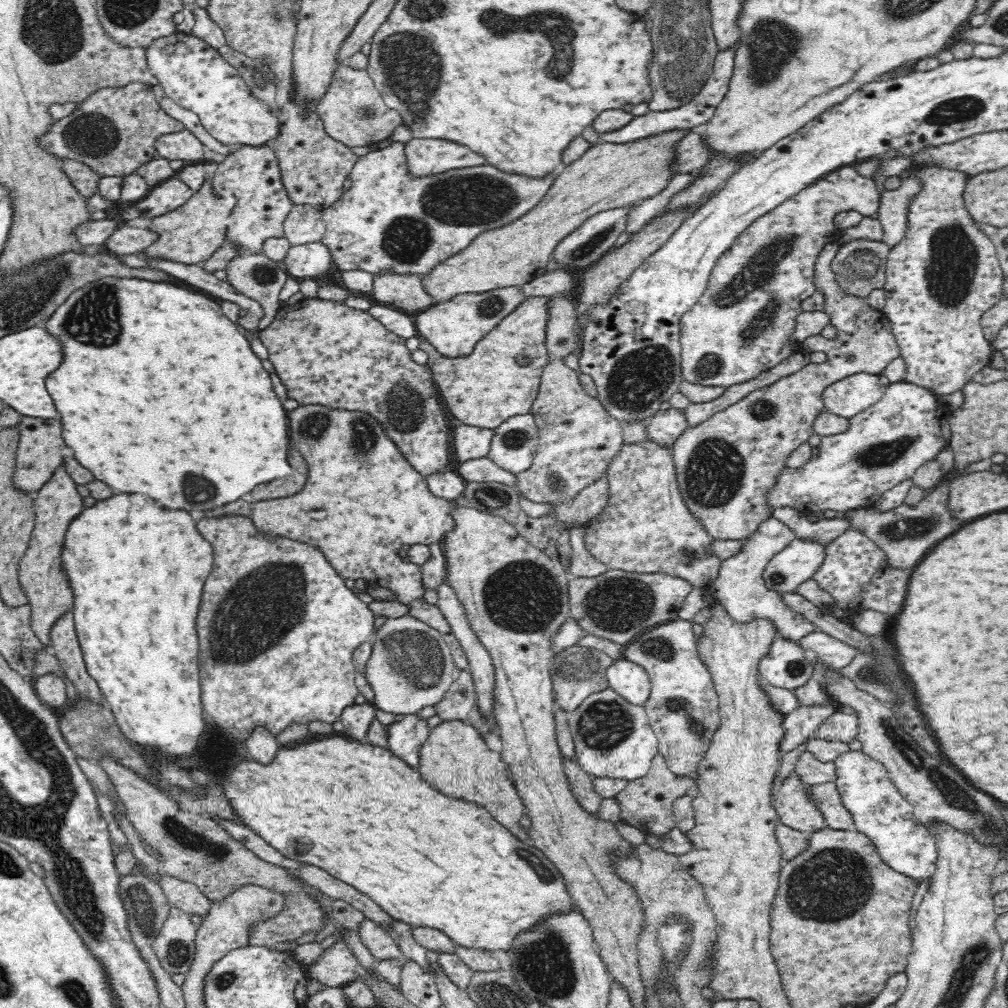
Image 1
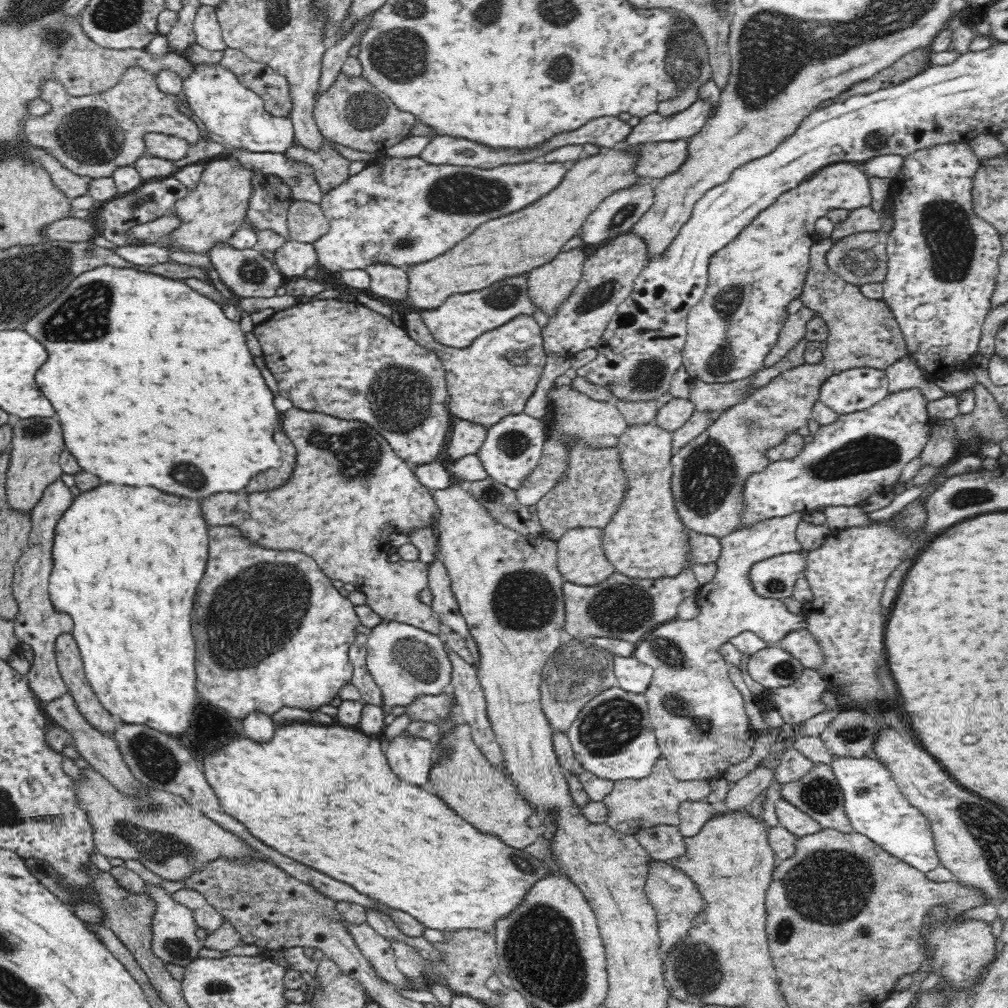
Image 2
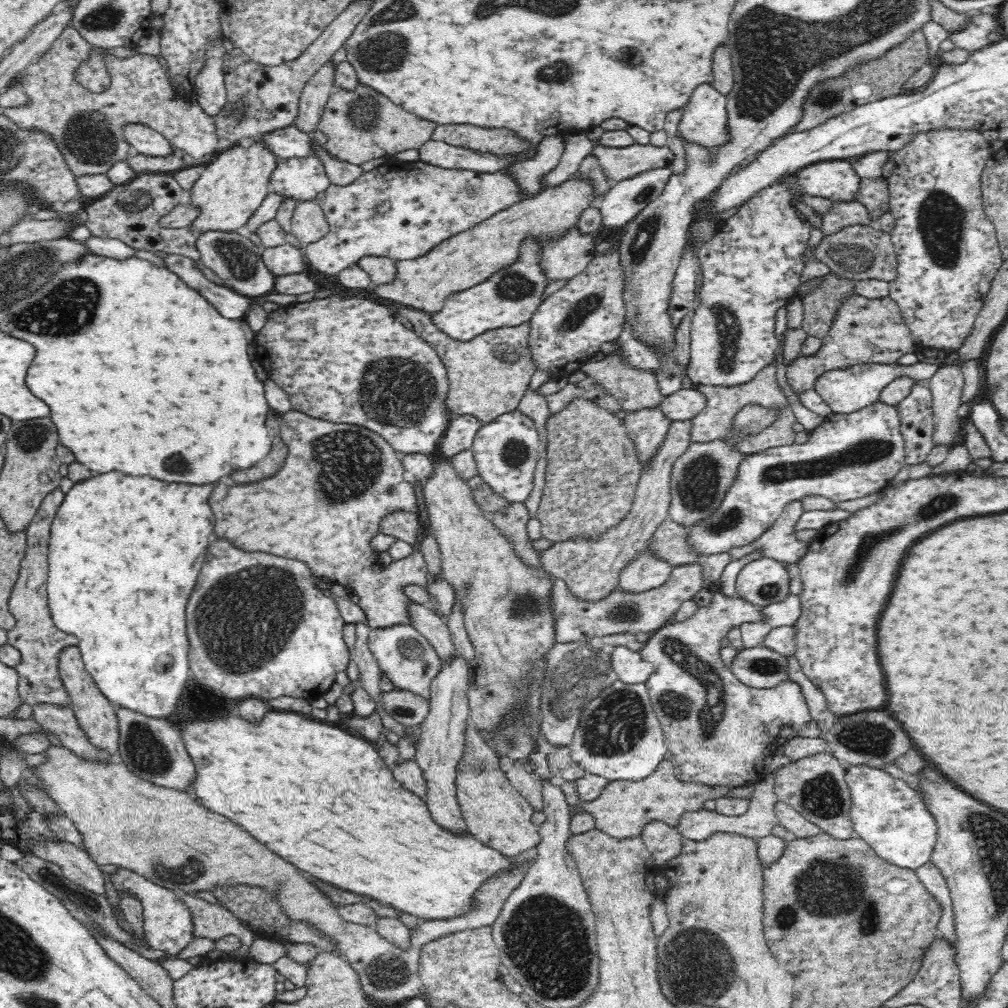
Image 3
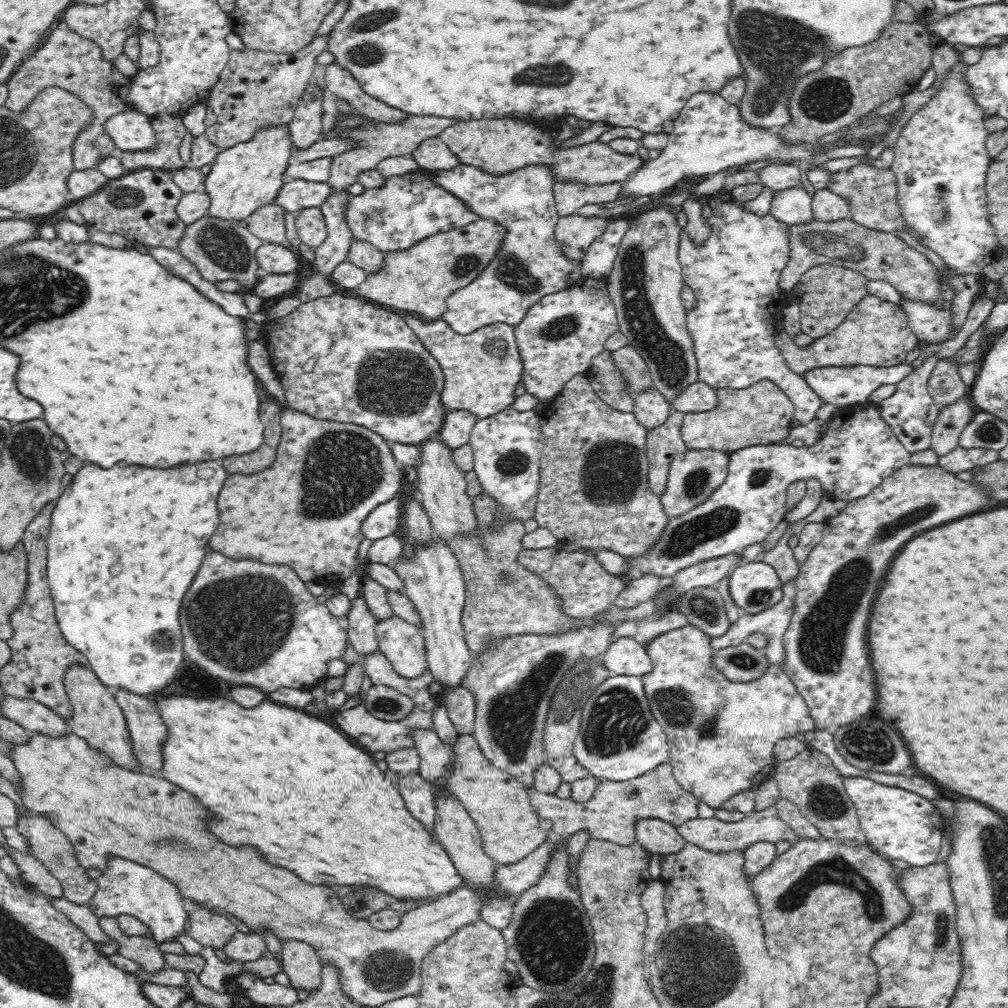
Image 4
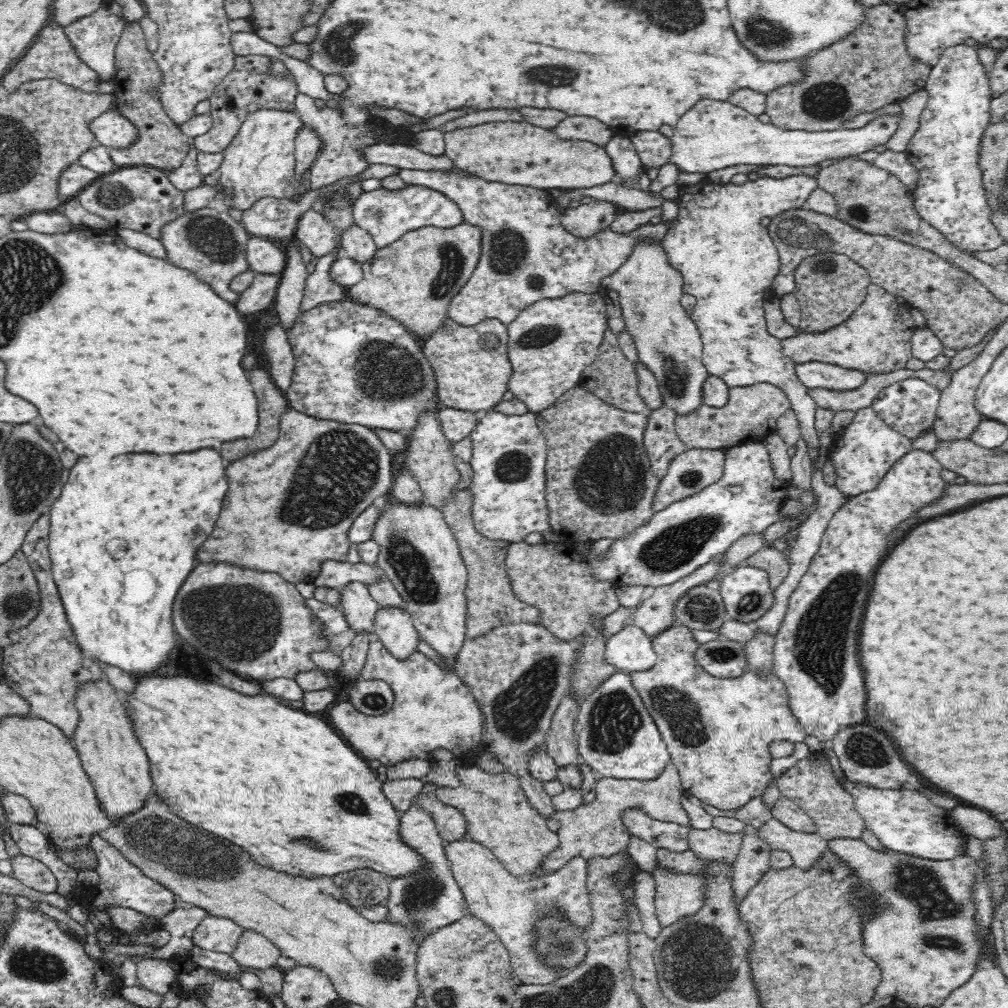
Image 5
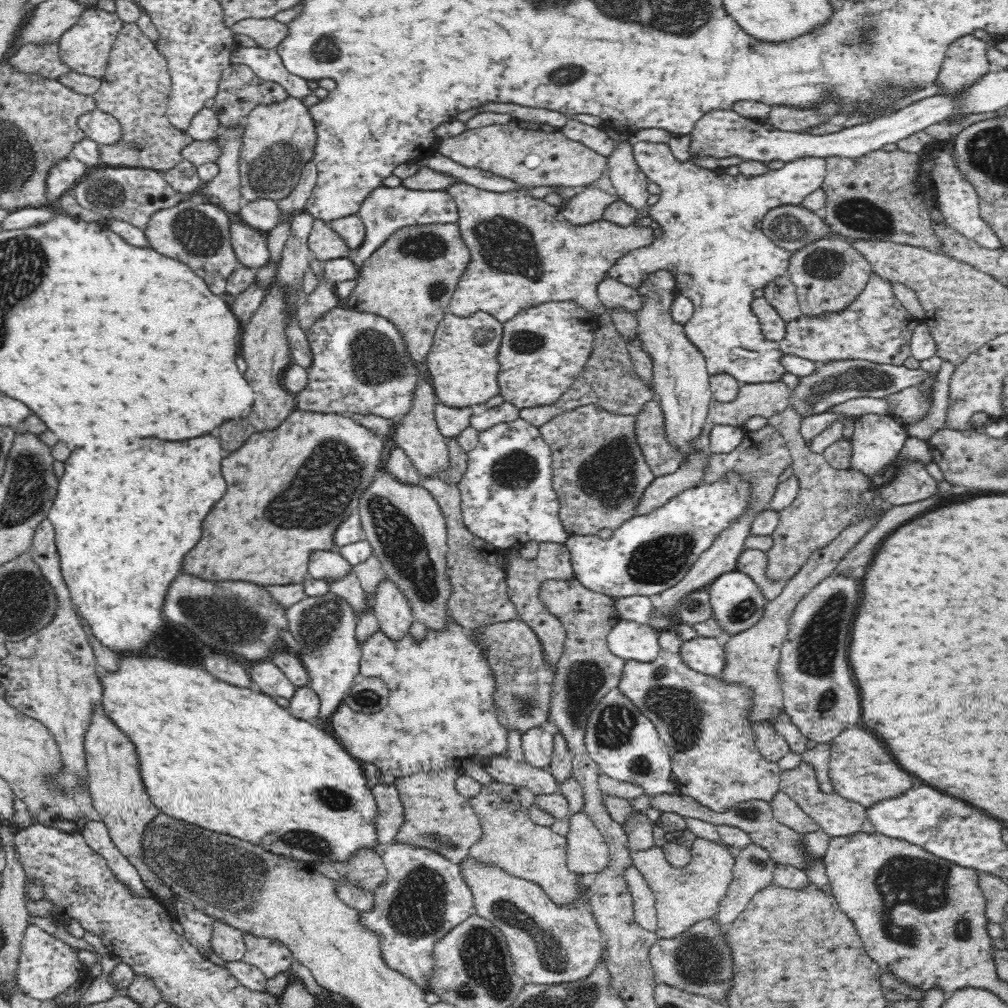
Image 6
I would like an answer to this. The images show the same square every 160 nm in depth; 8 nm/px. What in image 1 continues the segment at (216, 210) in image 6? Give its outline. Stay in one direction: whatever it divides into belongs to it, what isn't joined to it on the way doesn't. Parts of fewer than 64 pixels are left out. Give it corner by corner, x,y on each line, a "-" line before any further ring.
242,252
234,256
232,260
228,260
224,270
228,283
236,289
236,292
260,303
265,315
259,320
258,328
266,328
274,320
274,316
280,309
278,294
280,294
280,290
284,288
284,284
289,278
287,272
282,271
276,261
270,260
263,252

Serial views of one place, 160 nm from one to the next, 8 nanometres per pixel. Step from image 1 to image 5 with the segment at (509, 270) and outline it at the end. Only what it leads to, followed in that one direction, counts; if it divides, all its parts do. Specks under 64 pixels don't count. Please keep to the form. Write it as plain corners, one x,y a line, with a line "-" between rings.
466,223
452,228
424,226
406,232
362,262
363,278
348,287
346,295
356,304
390,315
422,344
444,324
453,296
472,277
479,258
480,227

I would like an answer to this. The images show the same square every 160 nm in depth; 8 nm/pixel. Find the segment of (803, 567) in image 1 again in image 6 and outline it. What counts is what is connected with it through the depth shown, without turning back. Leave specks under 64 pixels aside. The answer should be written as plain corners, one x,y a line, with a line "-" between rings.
736,570
725,572
722,576
713,580
707,589
710,607
712,607
713,611
713,619
722,628
722,640
752,628
762,619
764,608
768,602
764,599
764,595
758,585
743,572

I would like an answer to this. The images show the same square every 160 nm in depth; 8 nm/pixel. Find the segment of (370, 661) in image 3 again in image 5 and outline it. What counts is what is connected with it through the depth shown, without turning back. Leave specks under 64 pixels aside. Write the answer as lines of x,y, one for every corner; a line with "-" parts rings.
349,582
340,588
340,608
352,630
375,632
374,620
379,607
362,582

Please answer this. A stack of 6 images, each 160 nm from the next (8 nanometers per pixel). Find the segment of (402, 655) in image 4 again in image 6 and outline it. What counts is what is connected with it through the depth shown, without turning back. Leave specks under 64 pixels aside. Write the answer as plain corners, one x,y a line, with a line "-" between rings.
389,578
378,582
374,595
373,609
376,610
379,628
392,640
400,640
413,622
411,604
402,589

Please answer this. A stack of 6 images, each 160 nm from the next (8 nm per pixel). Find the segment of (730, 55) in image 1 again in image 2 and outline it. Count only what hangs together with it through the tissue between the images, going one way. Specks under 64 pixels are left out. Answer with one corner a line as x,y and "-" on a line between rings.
698,99
687,110
671,117
662,117
657,112
645,116
632,129
626,142
616,144
615,149
624,151
630,145
688,140
700,132
707,121
708,112
710,103

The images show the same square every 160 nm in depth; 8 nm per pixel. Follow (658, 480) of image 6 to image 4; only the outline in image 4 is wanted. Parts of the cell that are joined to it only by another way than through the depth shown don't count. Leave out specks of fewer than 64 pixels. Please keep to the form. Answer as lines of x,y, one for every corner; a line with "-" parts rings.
687,449
675,456
669,466
666,489
660,496
662,507
669,519
692,511
692,508
705,502
725,482
728,460
728,453
705,449

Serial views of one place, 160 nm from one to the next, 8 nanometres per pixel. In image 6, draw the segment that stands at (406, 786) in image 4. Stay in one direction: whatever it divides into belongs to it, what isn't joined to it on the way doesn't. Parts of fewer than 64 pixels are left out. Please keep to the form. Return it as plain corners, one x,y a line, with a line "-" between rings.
391,843
385,850
383,863
387,875
372,891
372,908
358,910
359,922
378,935
384,963
427,993
436,964
433,957
435,942
474,914
472,891
464,880
461,867
432,849

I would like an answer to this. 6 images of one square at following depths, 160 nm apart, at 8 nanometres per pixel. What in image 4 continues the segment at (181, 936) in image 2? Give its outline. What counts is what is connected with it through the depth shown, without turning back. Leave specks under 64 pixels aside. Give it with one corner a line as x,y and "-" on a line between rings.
108,854
106,868
96,879
96,892
86,903
90,911
101,916
136,916
150,928
153,938
159,942
170,942
182,934
188,914
184,910
183,896
178,887
159,872
144,865

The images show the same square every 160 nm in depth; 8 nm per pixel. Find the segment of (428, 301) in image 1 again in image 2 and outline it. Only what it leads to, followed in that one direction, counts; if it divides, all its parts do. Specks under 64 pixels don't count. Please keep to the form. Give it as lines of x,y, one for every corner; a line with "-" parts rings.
368,264
364,270
370,276
369,294
377,294
390,300
405,300
408,292
407,272
403,267
391,264

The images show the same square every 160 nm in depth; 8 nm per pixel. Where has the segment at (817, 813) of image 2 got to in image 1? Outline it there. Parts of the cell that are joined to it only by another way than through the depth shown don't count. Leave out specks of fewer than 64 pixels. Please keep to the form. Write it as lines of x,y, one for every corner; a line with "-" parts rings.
835,782
806,785
806,797
822,813
826,826
842,831
855,830
850,811
844,807

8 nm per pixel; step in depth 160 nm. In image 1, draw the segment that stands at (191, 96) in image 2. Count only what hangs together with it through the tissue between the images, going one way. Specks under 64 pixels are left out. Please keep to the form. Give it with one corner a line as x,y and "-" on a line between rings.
177,32
154,40
145,49
150,72
167,96
196,112
202,126
220,143
230,147
270,146
280,136
280,121
271,108
248,90
238,69
225,62
216,49
200,38

